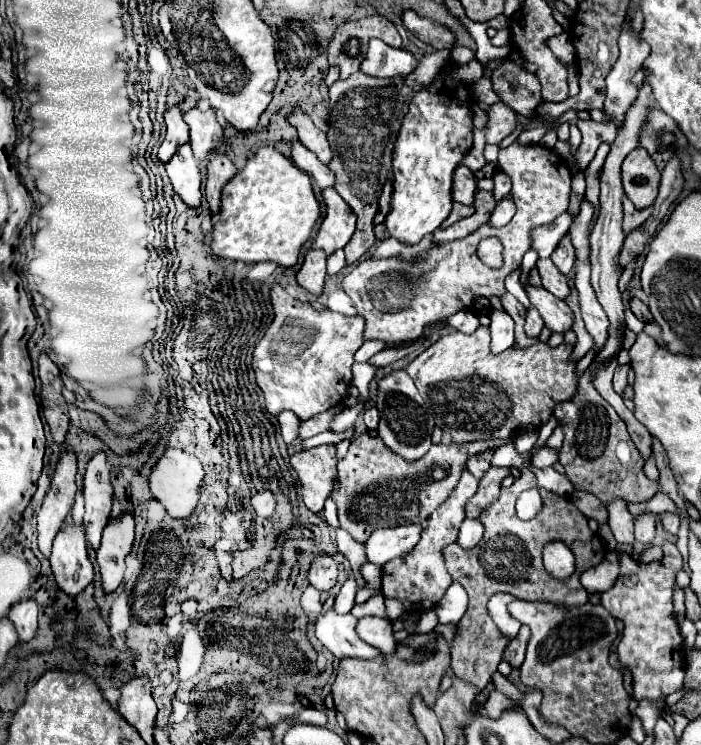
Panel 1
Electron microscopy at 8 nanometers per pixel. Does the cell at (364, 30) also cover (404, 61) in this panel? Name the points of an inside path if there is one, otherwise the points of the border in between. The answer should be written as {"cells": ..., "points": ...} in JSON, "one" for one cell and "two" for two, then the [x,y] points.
{"cells":"two","points":[[360,71],[360,65],[363,63],[369,42],[372,39],[383,39],[383,42],[386,42],[393,48],[403,46]]}

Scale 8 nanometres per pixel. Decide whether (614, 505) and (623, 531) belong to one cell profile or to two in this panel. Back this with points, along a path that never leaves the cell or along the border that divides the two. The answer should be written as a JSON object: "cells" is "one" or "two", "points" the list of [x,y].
{"cells":"one","points":[[618,518]]}

